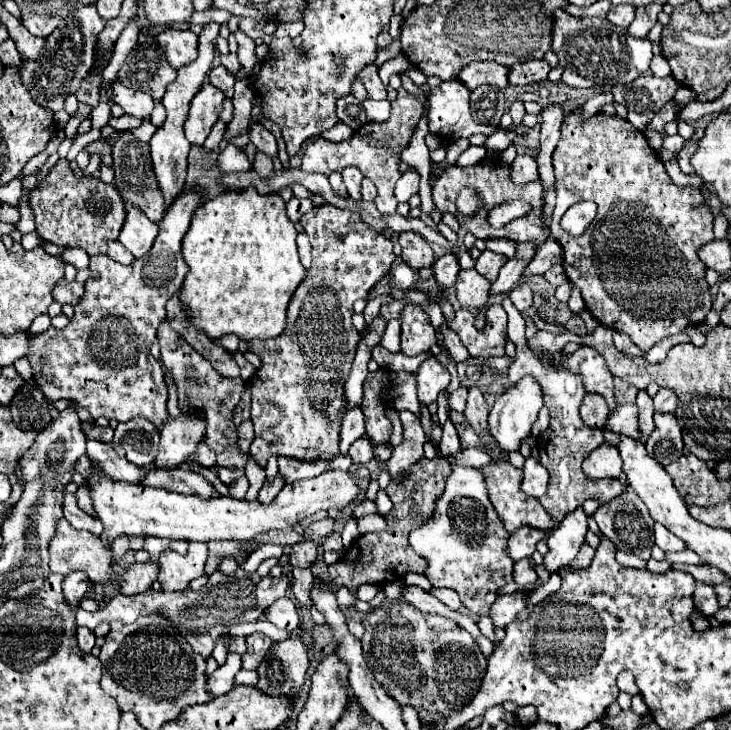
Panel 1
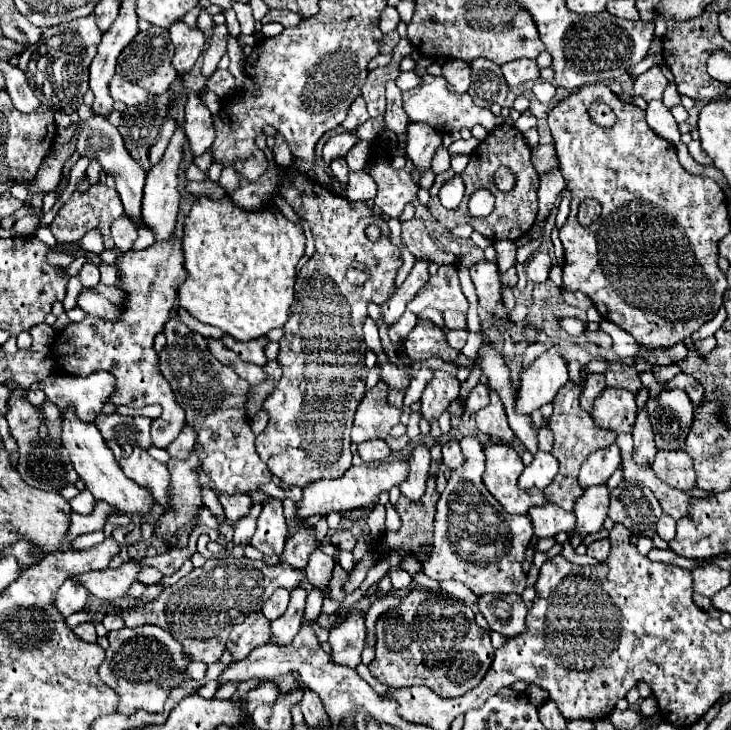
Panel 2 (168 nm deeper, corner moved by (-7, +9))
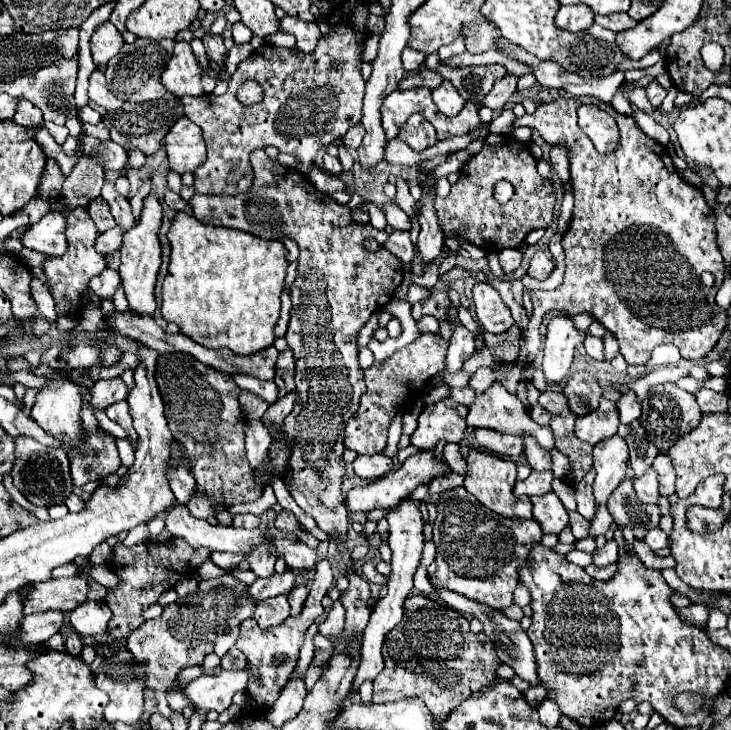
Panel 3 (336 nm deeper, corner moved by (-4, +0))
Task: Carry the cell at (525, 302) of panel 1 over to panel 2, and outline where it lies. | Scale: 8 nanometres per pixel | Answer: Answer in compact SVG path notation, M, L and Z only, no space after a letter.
M537 252L527 260L527 278L531 282L545 282L549 278L549 270L551 270L551 258L549 254Z

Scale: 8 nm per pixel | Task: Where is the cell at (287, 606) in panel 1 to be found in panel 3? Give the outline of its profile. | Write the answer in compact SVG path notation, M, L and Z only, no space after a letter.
M278 595L278 597L272 597L268 601L262 601L258 605L258 609L254 611L254 619L258 621L258 625L262 629L280 625L288 615L290 615L290 605L288 605L286 595Z

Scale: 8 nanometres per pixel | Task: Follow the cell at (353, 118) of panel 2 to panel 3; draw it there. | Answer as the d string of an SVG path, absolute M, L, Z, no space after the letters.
M358 125L358 127L354 127L354 129L350 129L346 135L344 135L344 145L348 147L348 149L358 149L360 147L360 143L362 143L362 137L364 137L364 129L362 129L362 125Z

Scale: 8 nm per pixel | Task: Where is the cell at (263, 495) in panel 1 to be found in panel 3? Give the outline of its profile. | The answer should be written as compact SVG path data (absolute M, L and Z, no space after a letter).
M266 545L256 547L248 557L248 563L252 567L252 571L256 573L256 577L272 577L274 575L274 555L270 553L270 549Z

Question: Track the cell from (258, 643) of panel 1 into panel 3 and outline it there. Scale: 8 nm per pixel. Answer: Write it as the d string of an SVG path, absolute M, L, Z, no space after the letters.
M302 583L302 585L294 585L292 587L292 591L288 593L288 601L290 601L290 607L292 607L292 611L290 611L290 615L298 615L298 611L302 609L302 605L304 605L304 601L306 601L306 597L308 597L309 588Z

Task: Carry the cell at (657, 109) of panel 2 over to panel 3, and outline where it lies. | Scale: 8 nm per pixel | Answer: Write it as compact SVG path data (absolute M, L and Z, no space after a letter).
M624 83L620 85L620 89L630 97L630 101L632 101L632 105L636 105L640 111L646 111L646 113L650 113L654 107L650 105L650 101L648 101L648 97L646 97L646 87L626 87Z

